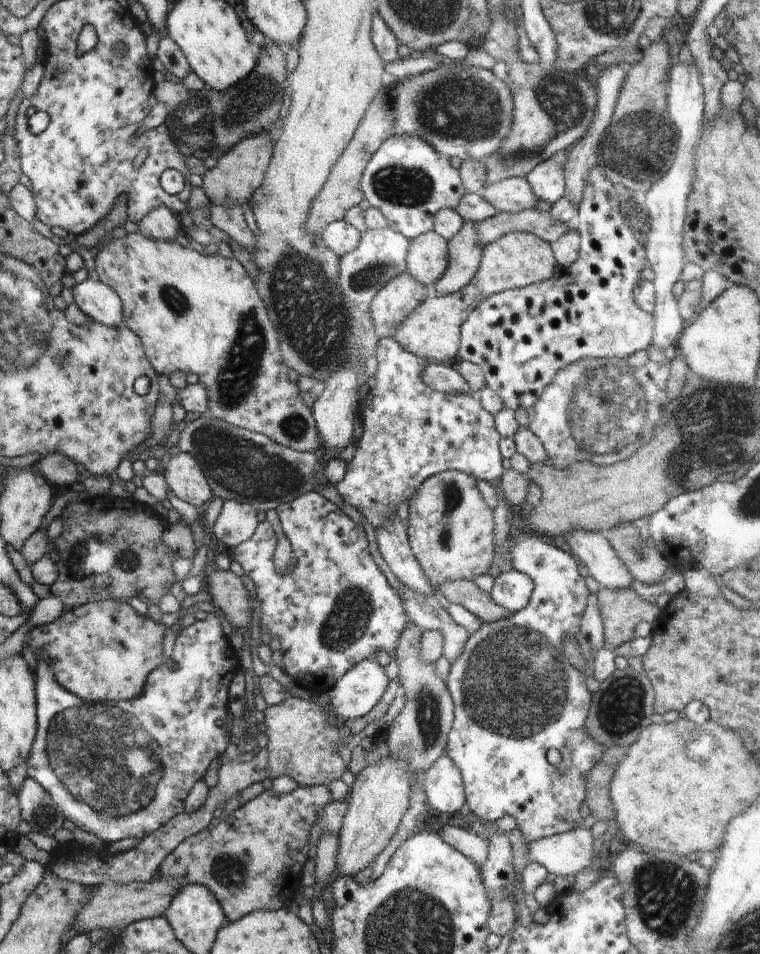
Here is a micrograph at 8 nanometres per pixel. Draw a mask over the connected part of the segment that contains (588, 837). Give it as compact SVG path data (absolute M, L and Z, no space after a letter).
M580 828L527 843L528 859L558 876L576 876L594 862L592 834Z

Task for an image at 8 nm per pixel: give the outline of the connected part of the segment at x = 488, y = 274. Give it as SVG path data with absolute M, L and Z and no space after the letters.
M512 232L490 242L482 251L480 266L462 290L424 299L398 324L392 338L408 352L436 363L454 363L460 344L462 324L478 304L493 294L548 280L558 267L551 244L526 232Z

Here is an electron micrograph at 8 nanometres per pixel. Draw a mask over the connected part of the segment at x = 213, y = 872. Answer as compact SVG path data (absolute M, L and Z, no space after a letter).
M327 785L298 787L288 794L280 794L267 789L258 798L244 806L232 807L226 820L217 825L210 824L200 832L183 840L159 866L159 877L172 880L178 888L185 884L202 884L214 893L216 900L226 915L227 922L240 920L254 911L275 911L284 906L284 894L290 884L299 882L299 872L310 850L310 830L314 828L318 812L332 802L332 794Z

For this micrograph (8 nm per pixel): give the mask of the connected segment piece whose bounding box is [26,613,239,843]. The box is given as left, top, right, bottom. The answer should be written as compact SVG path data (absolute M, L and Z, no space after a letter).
M207 614L204 620L195 621L188 628L182 628L176 637L176 644L172 650L170 660L174 666L171 667L167 660L162 662L162 665L154 668L148 675L145 682L145 688L136 699L122 701L120 704L94 704L90 700L82 700L81 697L70 692L66 688L62 688L62 684L57 680L57 676L53 672L50 662L46 658L40 658L37 667L38 670L38 744L34 744L34 756L29 756L30 760L26 761L28 766L27 776L36 780L44 790L47 790L54 801L54 804L59 808L65 818L68 818L74 823L74 826L86 830L94 834L102 842L116 842L123 838L143 838L151 832L158 830L164 826L173 816L185 812L185 800L190 790L194 788L199 780L203 780L210 763L213 763L216 758L224 754L226 748L231 743L231 737L227 736L228 728L224 724L220 726L218 720L225 721L228 713L228 690L232 679L238 672L238 655L237 650L232 647L229 638L223 633L220 626L220 619L216 614Z

